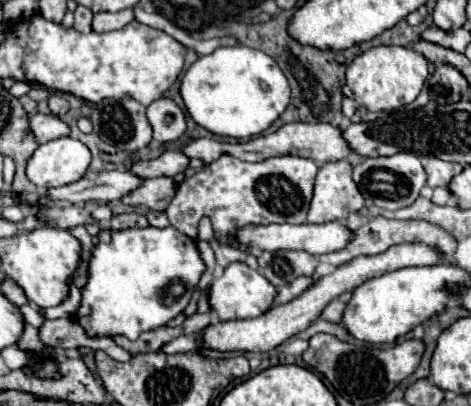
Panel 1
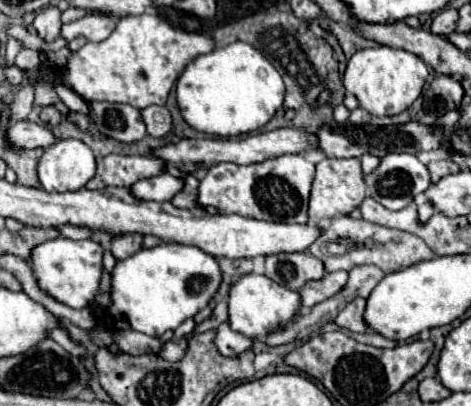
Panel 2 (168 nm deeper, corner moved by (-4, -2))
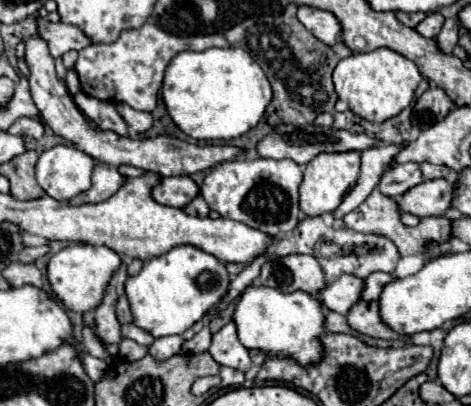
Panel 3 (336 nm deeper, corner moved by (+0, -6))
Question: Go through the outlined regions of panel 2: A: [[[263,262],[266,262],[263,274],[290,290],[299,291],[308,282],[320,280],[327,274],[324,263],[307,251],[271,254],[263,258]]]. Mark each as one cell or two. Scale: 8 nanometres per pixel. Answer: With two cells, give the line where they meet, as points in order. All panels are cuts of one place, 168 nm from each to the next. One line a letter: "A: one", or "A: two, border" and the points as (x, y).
A: one

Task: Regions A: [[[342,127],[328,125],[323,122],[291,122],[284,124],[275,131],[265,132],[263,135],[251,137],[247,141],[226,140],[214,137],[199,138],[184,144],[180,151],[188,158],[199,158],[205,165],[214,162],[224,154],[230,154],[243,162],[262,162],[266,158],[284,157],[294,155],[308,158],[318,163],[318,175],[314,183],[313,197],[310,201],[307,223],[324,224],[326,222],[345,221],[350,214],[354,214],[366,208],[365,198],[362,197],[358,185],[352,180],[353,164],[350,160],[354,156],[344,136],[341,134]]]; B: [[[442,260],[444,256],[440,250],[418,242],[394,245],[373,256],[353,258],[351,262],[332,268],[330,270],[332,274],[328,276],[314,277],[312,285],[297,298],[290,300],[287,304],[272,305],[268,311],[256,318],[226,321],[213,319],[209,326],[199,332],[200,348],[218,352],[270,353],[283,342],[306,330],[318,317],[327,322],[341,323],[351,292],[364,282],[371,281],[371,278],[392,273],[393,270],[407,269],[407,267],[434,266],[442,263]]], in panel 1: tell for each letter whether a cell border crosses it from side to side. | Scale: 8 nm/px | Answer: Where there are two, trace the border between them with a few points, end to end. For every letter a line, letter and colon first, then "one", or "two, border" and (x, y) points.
A: two, border (349, 159), (328, 161), (320, 166)
B: two, border (350, 293), (344, 291), (336, 295), (321, 310), (319, 316)

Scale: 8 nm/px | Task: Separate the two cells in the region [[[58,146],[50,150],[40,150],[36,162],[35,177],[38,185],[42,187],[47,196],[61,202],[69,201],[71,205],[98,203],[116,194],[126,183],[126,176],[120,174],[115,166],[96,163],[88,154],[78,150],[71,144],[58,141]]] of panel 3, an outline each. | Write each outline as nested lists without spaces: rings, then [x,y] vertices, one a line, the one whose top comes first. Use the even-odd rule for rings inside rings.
[[[58,142],[62,144],[40,150],[35,177],[47,196],[65,202],[90,189],[96,162],[75,146]]]
[[[96,163],[91,176],[90,189],[76,195],[69,203],[79,205],[104,201],[120,191],[120,188],[123,188],[123,184],[126,183],[126,179],[124,174],[120,174],[117,167]]]

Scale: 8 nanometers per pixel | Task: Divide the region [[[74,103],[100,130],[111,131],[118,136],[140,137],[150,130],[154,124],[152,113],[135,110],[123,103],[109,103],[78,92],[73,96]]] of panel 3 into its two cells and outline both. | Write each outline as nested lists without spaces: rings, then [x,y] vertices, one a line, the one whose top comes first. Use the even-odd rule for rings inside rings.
[[[82,91],[74,95],[73,98],[82,114],[95,127],[100,128],[100,130],[114,132],[118,136],[129,137],[131,135],[129,126],[118,113],[115,103],[92,98],[92,96],[87,96]]]
[[[115,103],[118,113],[129,126],[129,131],[132,136],[144,136],[146,131],[150,130],[154,124],[152,113],[135,110],[128,104]]]

